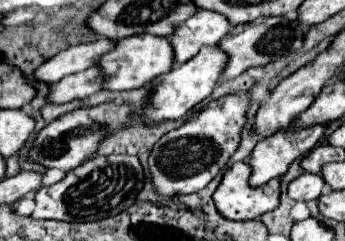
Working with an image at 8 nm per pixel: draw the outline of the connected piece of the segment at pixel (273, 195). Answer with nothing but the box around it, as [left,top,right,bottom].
[214,162,280,220]

